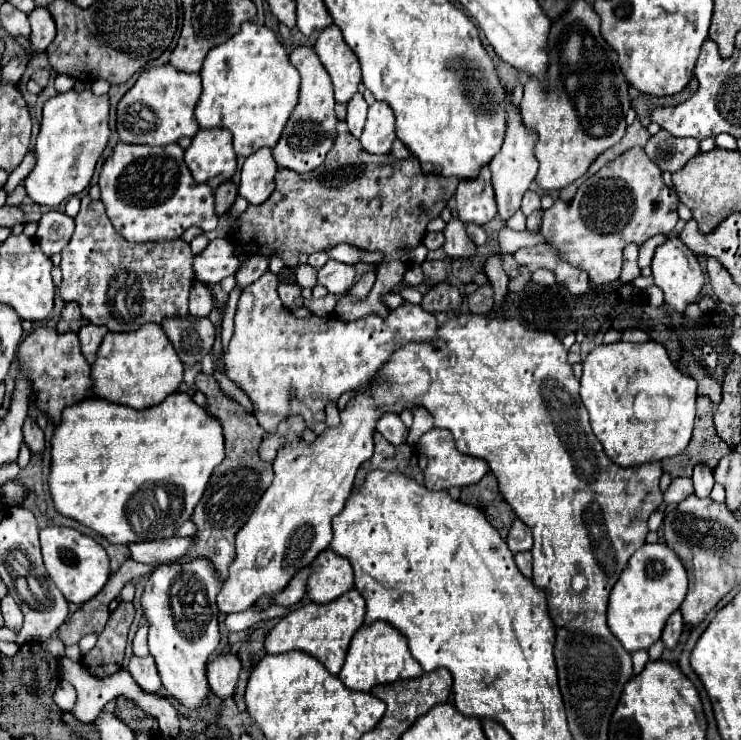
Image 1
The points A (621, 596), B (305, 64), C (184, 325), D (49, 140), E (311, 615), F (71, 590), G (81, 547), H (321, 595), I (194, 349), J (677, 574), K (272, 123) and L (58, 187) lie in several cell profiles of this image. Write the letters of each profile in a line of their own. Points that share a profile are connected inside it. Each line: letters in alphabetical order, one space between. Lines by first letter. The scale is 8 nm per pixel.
A J
B
C I
D L
E
F G
H
K

